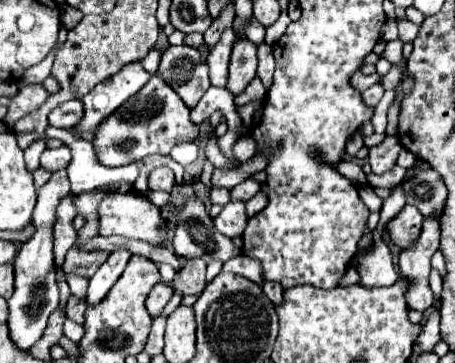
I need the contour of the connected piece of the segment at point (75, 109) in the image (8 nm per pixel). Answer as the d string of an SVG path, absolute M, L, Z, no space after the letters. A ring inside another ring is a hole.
M68 100L60 106L56 106L50 116L50 126L56 128L74 128L82 120L82 102L80 100Z

